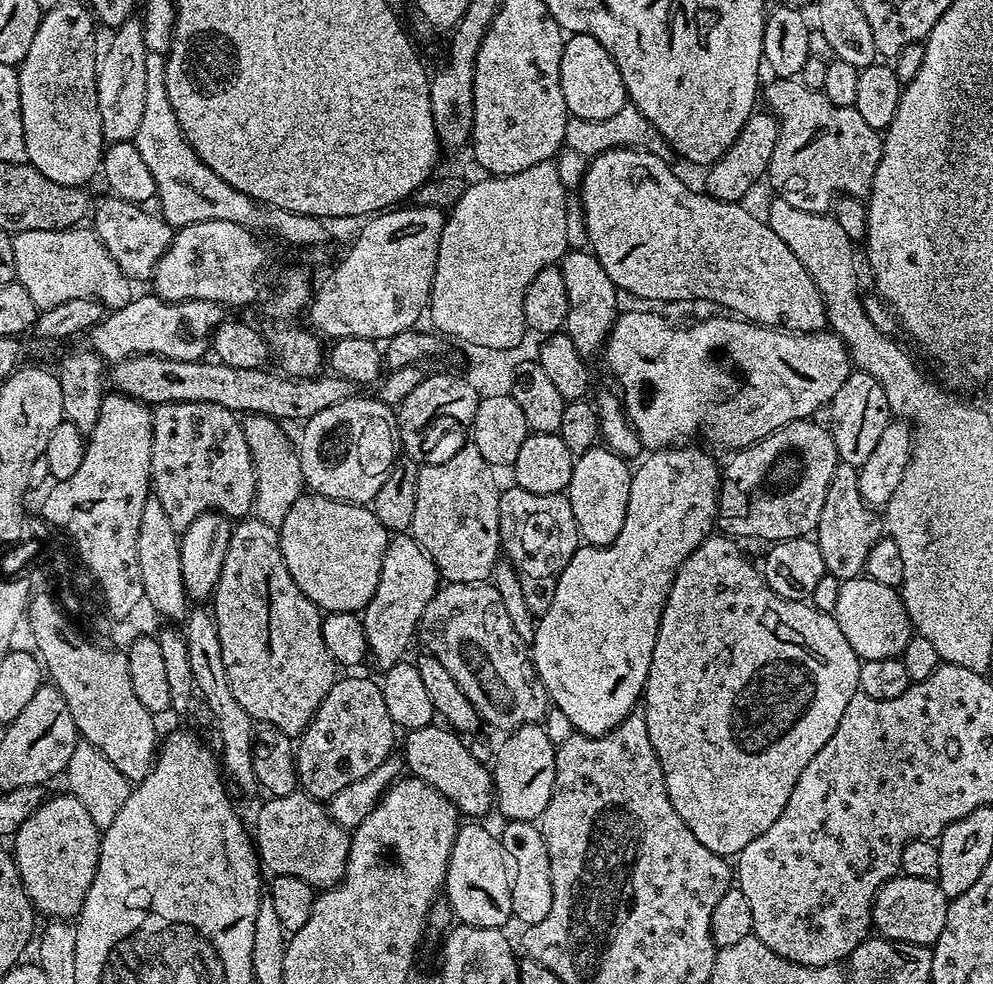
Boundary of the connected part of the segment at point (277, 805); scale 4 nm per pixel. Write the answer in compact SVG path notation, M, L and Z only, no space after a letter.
M303 790L265 801L256 816L256 832L254 828L254 843L261 865L277 876L302 878L313 890L327 890L340 883L352 841L349 829L338 826L338 822L330 818L327 807Z

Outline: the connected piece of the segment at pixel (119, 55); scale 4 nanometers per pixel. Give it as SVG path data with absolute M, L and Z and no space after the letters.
M139 19L122 22L111 33L112 41L96 65L96 93L100 129L105 141L132 140L142 119L146 99L146 58L149 50L144 41L144 26Z

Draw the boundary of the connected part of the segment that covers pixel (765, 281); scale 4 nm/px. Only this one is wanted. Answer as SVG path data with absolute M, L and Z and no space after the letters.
M605 148L602 152L597 152L595 156L587 161L587 168L584 180L578 187L578 203L583 208L585 229L588 232L587 243L593 256L602 262L602 270L610 274L610 282L614 282L617 289L629 291L630 294L637 295L638 298L650 299L655 302L661 300L717 300L721 304L721 309L735 314L741 320L748 320L752 324L763 324L765 328L783 328L786 332L818 332L825 327L824 303L822 294L818 294L818 286L814 286L814 278L806 274L806 266L794 258L794 250L774 234L774 230L769 226L767 219L755 216L752 212L747 212L740 202L730 200L716 200L709 196L707 191L691 192L678 177L672 173L670 165L664 161L663 155L650 152L644 148Z

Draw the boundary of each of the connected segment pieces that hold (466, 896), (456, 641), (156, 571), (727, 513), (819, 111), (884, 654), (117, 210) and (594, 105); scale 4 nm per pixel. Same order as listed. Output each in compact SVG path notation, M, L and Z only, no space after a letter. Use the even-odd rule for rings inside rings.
M464 822L456 830L456 837L450 850L448 869L444 879L443 895L446 903L452 910L453 917L459 923L470 926L482 926L483 928L504 928L507 920L513 919L512 907L510 906L510 890L512 878L510 875L510 861L504 855L504 847L500 845L500 837L495 831L483 828L480 822Z
M481 582L478 584L449 584L436 589L434 598L426 606L420 619L418 629L419 643L424 643L423 651L429 656L438 658L450 678L458 682L458 690L475 706L477 714L485 725L492 728L511 730L523 724L534 724L543 721L545 712L550 707L548 692L538 686L536 670L532 666L529 645L514 630L502 606L502 597L495 584Z
M152 494L142 506L142 518L138 522L138 570L142 574L144 600L156 612L165 616L165 621L180 622L185 619L190 601L184 592L182 582L182 560L180 558L180 537L178 530L170 526L162 502ZM177 620L177 621L174 621Z
M808 418L793 420L791 424L774 430L750 447L733 451L729 455L732 457L729 458L728 465L723 465L720 473L714 521L715 527L723 535L733 538L753 536L756 540L775 542L808 536L815 529L838 457L831 431L823 423L820 425L811 424L812 422Z
M799 79L771 81L768 89L763 89L762 100L779 124L778 136L774 142L774 152L770 154L767 183L772 183L775 195L790 202L797 210L827 213L837 196L867 197L872 190L872 178L878 168L880 154L884 149L882 136L877 129L866 123L856 107L834 106L824 97L823 91L815 92L802 86Z
M864 574L855 576L853 580L839 581L837 588L840 589L836 592L834 615L838 630L842 630L846 642L850 642L850 650L854 650L861 661L899 657L906 642L914 634L899 591L890 586L882 586L882 582L869 580Z
M104 194L100 201L95 201L94 207L90 212L90 224L94 229L96 237L102 242L102 246L106 246L106 250L110 254L110 258L114 258L114 262L118 262L118 270L122 270L122 274L127 276L133 282L139 280L147 281L152 275L152 271L156 268L156 263L162 258L162 254L172 244L174 229L163 219L160 214L151 216L147 207L135 204L129 200L123 200L111 194Z
M578 32L565 39L560 81L562 82L562 98L566 98L569 113L577 120L610 118L613 114L618 114L618 110L622 110L624 104L629 103L628 91L622 82L622 74L618 74L618 66L614 66L614 58L610 58L606 46L602 46L602 42L598 42L598 38L594 38L590 34Z

